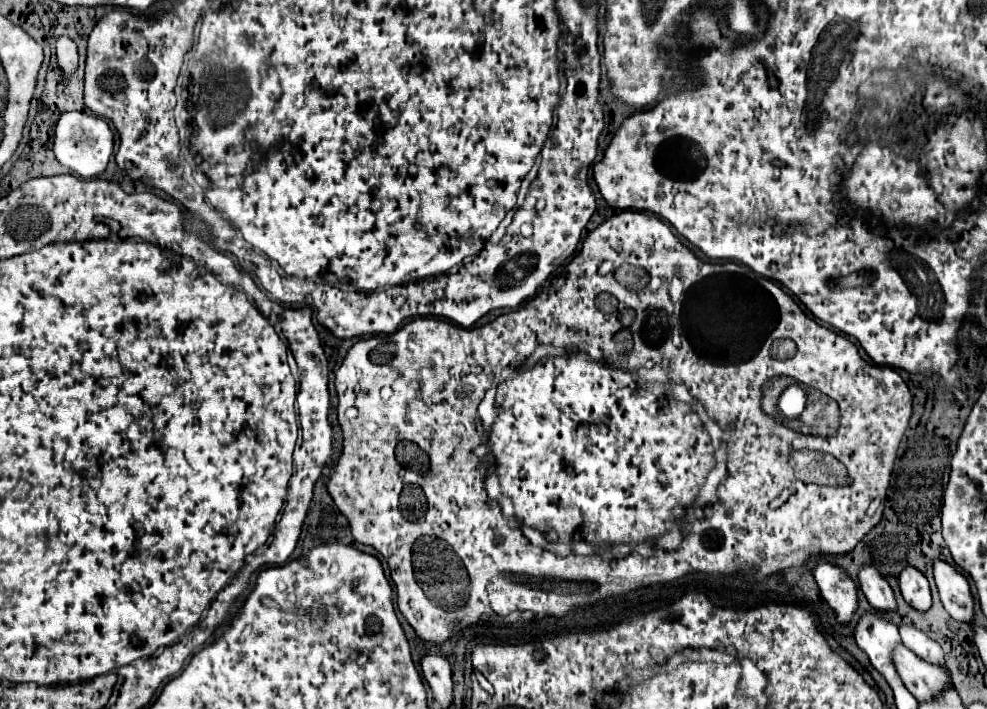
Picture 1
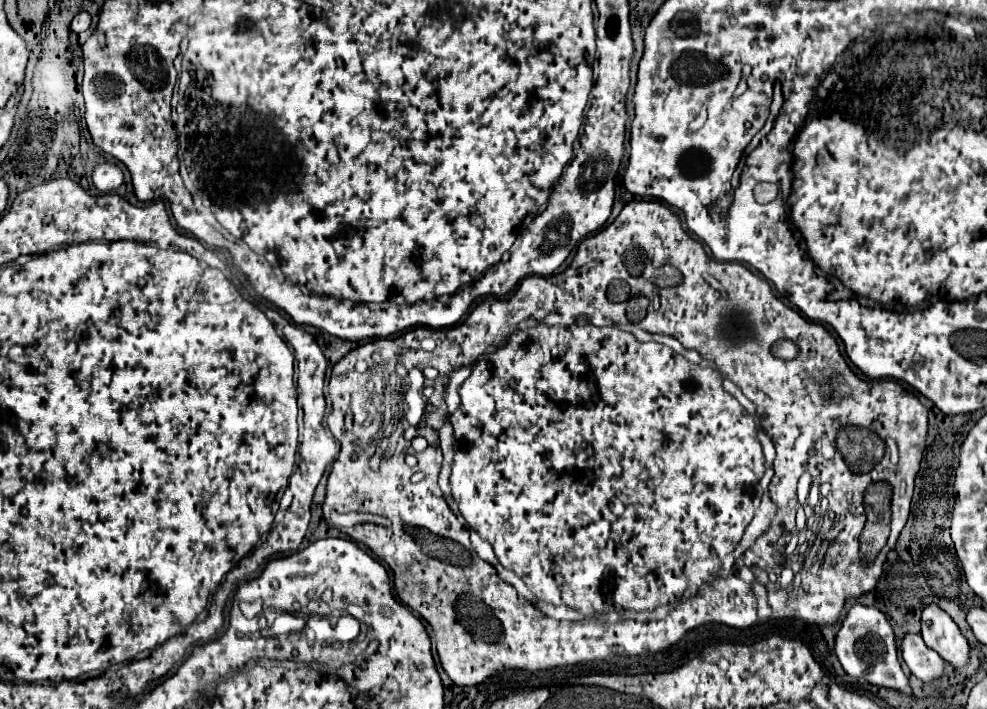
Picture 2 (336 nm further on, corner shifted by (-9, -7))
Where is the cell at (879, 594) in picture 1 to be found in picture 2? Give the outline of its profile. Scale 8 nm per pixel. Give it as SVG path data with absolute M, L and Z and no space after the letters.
M904 633L902 637L898 637L898 643L908 669L918 679L928 683L942 675L944 659L934 649L928 649L918 633Z

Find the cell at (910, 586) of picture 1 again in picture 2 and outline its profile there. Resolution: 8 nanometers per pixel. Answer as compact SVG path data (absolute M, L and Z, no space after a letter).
M938 605L924 607L924 611L922 611L922 637L930 649L934 649L944 661L950 661L954 667L962 667L968 661L970 645L968 645L966 637L960 633L960 629L952 621L952 617L946 611L942 611Z

